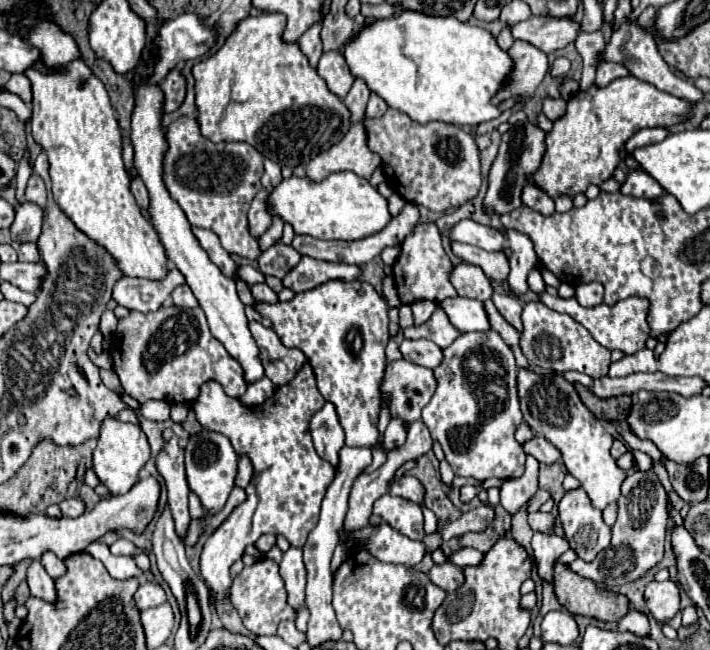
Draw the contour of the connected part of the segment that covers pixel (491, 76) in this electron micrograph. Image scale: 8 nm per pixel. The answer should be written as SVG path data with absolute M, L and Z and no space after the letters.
M403 10L399 14L393 14L391 18L375 20L373 24L363 26L345 44L343 56L355 78L365 80L371 92L379 94L391 108L409 114L419 124L441 120L453 126L473 126L497 118L505 108L511 108L519 102L519 98L513 98L503 102L501 106L491 104L491 96L501 88L511 70L511 58L497 46L495 38L487 30L469 22L453 20L453 16L441 18Z

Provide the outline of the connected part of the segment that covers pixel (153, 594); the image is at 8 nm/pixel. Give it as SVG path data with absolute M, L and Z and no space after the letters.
M143 580L133 598L135 598L135 604L137 604L139 610L147 610L147 608L155 608L155 606L163 604L165 602L165 592L159 584Z

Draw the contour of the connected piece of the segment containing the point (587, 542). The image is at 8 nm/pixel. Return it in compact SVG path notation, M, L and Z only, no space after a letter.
M583 488L563 496L559 502L559 518L571 548L585 562L591 562L601 550L609 546L611 528L603 522L601 510L589 504L589 496L585 496Z

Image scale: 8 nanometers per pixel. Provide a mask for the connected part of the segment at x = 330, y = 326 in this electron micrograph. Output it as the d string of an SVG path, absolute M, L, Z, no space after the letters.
M329 280L309 292L295 294L287 302L277 304L261 304L255 300L253 308L267 316L273 322L273 330L281 338L287 348L301 348L307 360L313 366L317 376L317 388L325 400L333 402L345 430L345 444L347 446L375 446L379 440L377 420L381 412L381 398L379 398L379 384L385 370L385 346L389 342L389 314L385 300L375 292L375 288L363 280Z

